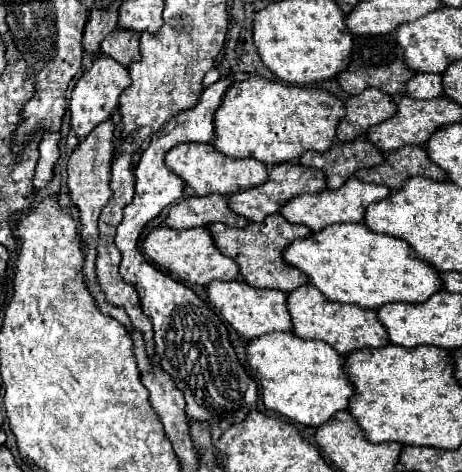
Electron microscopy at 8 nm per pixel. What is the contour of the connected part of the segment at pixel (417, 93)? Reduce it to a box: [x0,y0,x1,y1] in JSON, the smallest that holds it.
[405,74,443,98]

